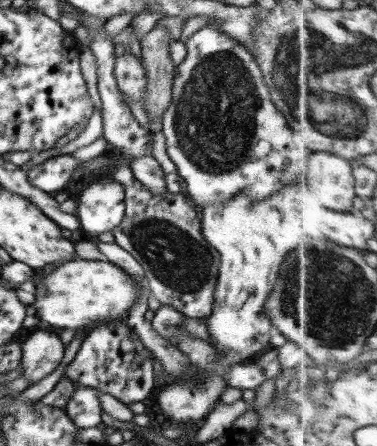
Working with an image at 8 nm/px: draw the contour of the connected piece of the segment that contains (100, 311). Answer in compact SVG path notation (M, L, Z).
M76 258L75 260L70 260L68 263L62 263L62 265L57 265L56 269L48 275L48 277L42 277L35 286L35 295L34 302L31 306L35 309L34 314L39 321L46 321L49 326L53 326L54 328L61 327L64 329L80 329L84 327L94 327L94 325L101 325L102 323L107 323L108 321L113 321L113 319L124 320L127 316L127 313L130 311L132 304L135 302L137 298L137 285L135 281L128 275L121 267L114 265L112 262L106 261L88 261Z

